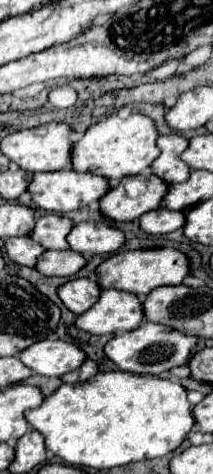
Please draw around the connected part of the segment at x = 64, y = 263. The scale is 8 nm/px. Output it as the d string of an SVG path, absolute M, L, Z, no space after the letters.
M44 251L42 257L38 257L38 263L34 265L38 273L46 277L70 277L76 275L86 265L86 259L80 253L66 251Z

